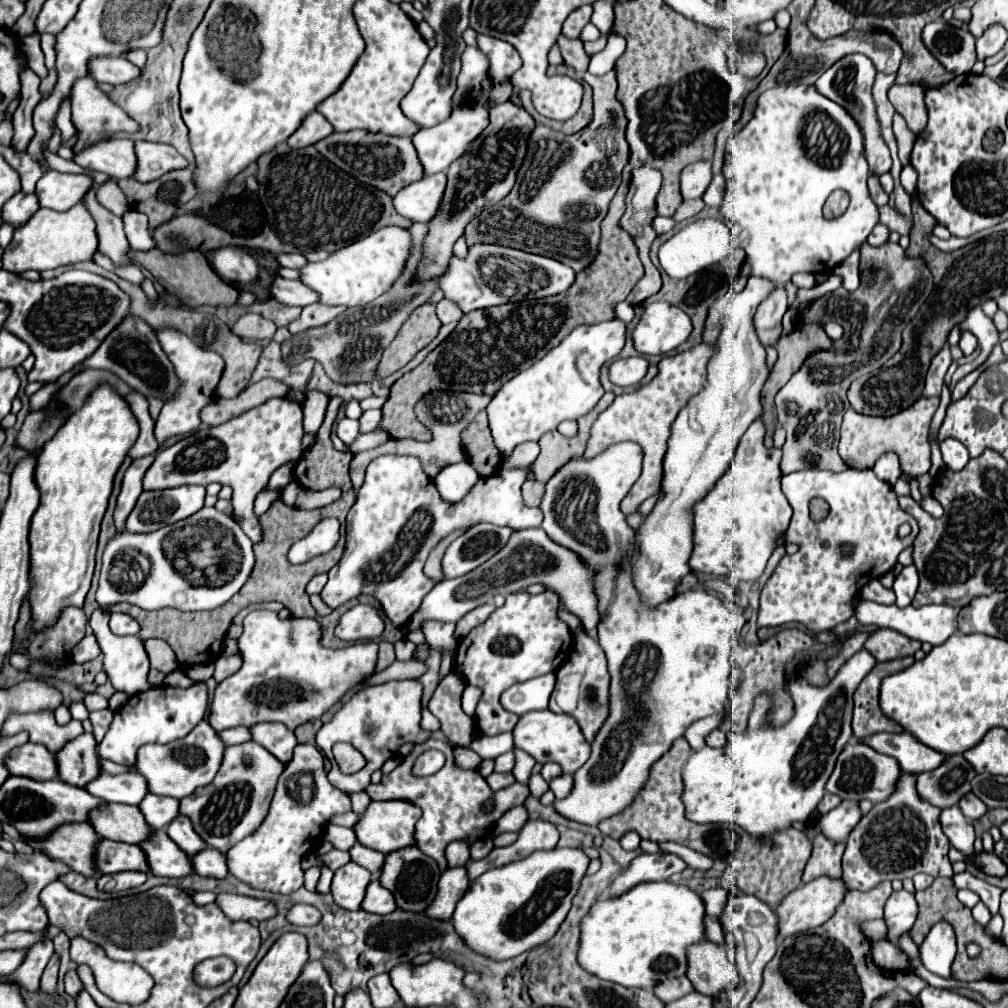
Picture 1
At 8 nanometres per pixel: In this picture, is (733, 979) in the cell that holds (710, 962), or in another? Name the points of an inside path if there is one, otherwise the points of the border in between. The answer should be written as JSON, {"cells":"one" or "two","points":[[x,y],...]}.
{"cells":"one","points":[[722,973]]}

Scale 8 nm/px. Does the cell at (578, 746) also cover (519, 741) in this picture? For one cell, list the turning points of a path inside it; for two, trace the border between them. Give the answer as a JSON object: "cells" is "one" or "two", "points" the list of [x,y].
{"cells":"one","points":[[549,741]]}

